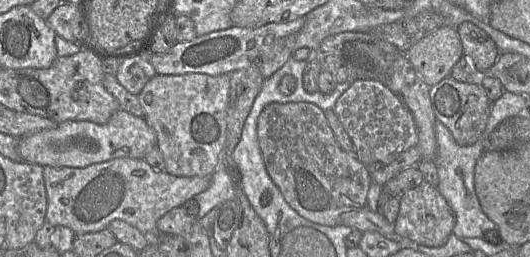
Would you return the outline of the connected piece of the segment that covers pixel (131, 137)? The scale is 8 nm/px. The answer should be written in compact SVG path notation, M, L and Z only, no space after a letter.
M118 109L105 124L65 121L54 128L19 138L19 154L28 163L83 168L120 157L144 159L145 154L156 145L156 133L143 117Z

